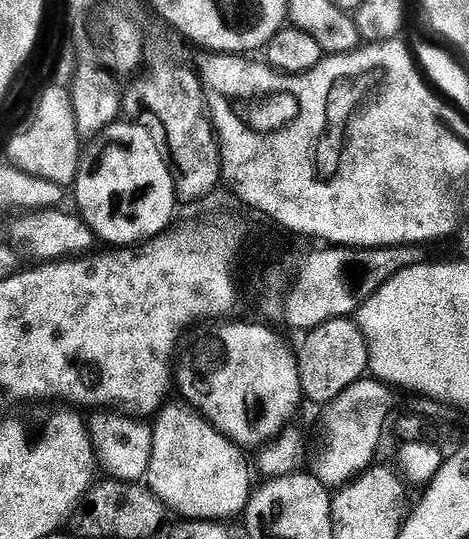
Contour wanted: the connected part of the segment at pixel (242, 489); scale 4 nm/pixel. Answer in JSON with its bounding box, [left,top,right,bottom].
[145,405,252,523]

